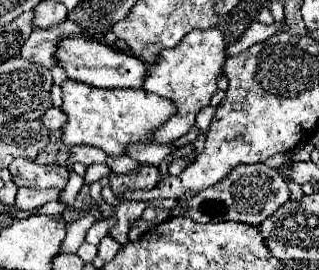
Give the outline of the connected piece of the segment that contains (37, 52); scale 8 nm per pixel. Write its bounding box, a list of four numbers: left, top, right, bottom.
[17,21,87,69]

